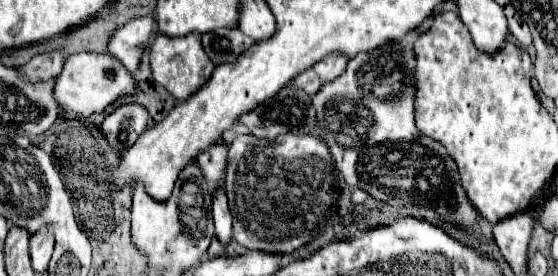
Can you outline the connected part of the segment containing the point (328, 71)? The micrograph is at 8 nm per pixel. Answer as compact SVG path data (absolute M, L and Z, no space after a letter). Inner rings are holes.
M333 53L333 55L327 55L323 61L319 61L317 65L313 65L311 69L321 77L323 83L329 83L335 77L339 77L345 71L345 67L347 67L347 57Z

